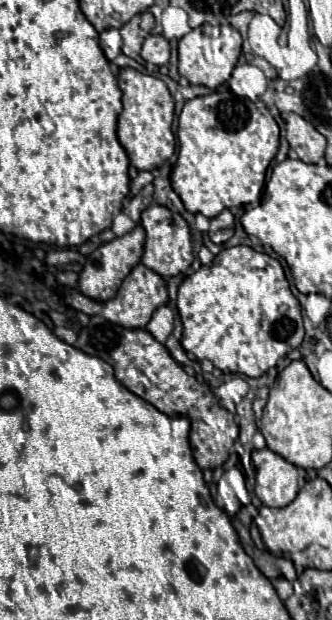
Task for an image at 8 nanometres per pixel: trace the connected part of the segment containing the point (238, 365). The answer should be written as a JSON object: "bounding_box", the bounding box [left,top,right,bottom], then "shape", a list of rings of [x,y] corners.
{"bounding_box":[177,245,303,377],"shape":[[[237,245],[237,247],[229,247],[223,249],[209,265],[203,265],[199,271],[195,271],[193,275],[185,277],[185,281],[179,285],[179,295],[177,295],[177,309],[179,309],[179,317],[183,321],[183,339],[181,345],[187,353],[195,355],[197,361],[209,359],[217,369],[221,369],[223,373],[243,373],[247,377],[261,377],[269,367],[275,367],[275,363],[279,361],[279,357],[283,357],[285,353],[297,349],[303,341],[303,319],[301,319],[301,307],[299,301],[295,299],[295,295],[289,289],[289,281],[285,277],[285,271],[281,267],[281,263],[273,257],[269,257],[267,253],[259,253],[247,245]]]}

